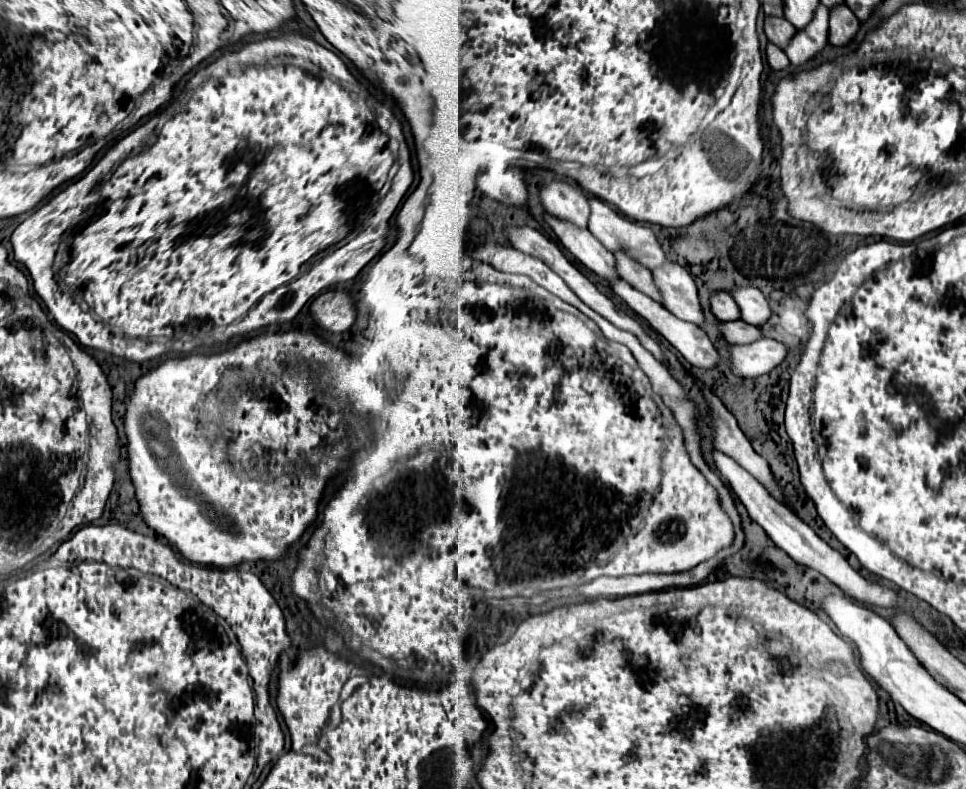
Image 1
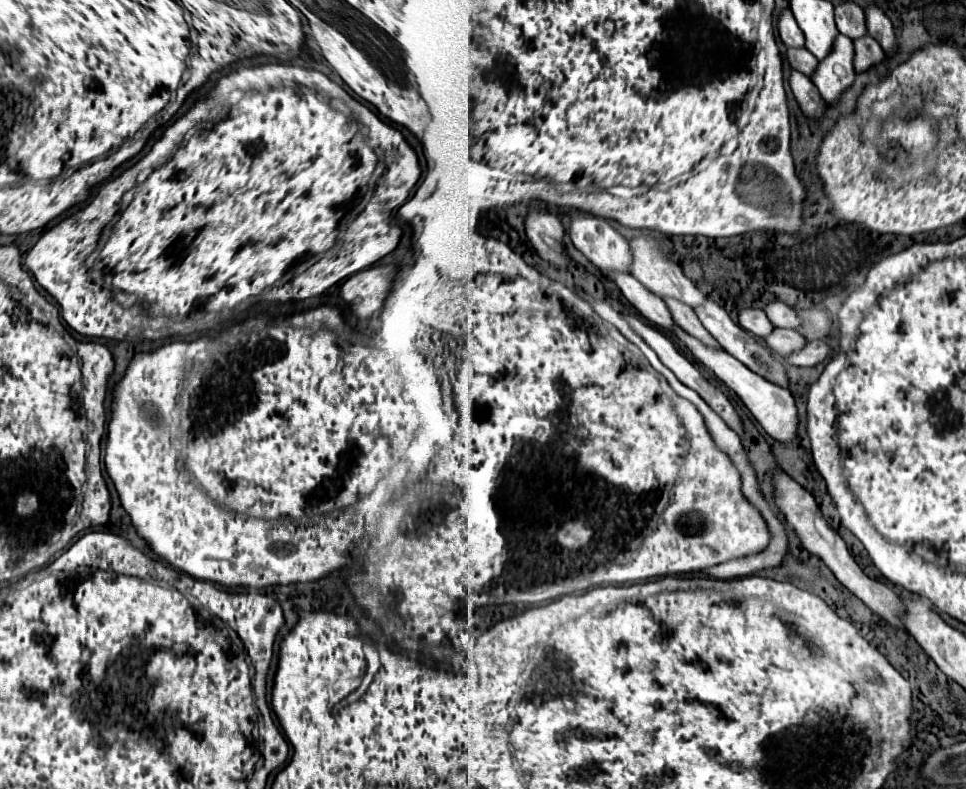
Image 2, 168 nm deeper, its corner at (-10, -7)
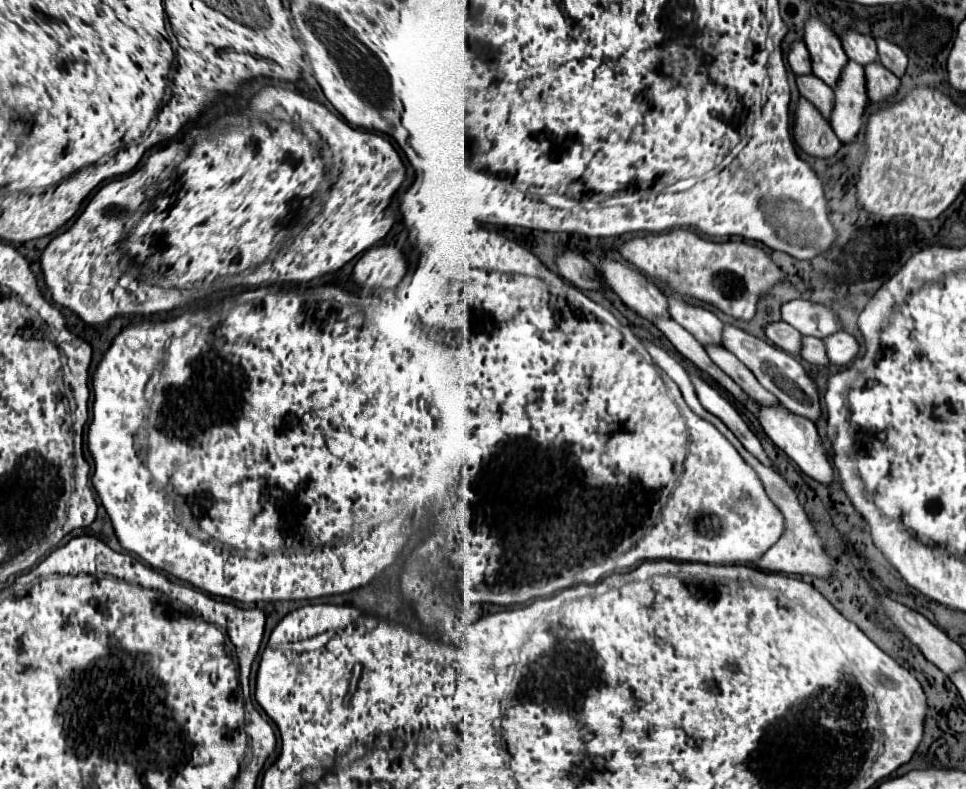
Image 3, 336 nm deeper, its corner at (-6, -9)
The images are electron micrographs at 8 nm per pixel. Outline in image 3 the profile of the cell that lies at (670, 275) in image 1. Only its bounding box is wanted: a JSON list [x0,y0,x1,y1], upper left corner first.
[721,325,821,421]

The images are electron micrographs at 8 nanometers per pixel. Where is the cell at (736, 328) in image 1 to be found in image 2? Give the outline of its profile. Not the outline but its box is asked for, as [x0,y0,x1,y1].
[765,329,807,357]

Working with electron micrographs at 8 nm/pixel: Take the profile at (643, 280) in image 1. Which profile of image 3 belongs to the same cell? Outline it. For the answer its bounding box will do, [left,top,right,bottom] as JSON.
[703,345,779,403]

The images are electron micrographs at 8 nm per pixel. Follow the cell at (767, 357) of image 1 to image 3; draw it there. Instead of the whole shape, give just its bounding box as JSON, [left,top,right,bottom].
[823,331,859,365]

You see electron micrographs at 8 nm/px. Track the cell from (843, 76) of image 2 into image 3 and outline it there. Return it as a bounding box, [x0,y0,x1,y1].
[831,61,867,143]

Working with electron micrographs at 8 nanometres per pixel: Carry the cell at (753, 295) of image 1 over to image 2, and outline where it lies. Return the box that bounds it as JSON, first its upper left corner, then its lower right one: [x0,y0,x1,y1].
[763,301,803,329]

